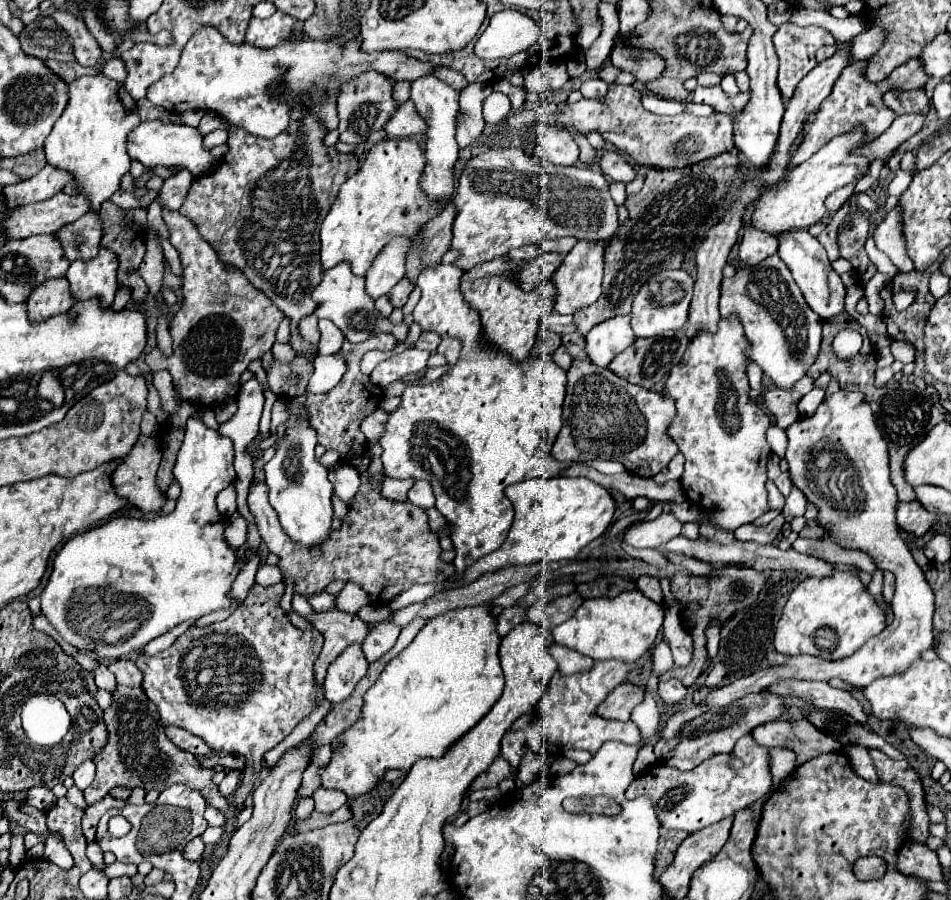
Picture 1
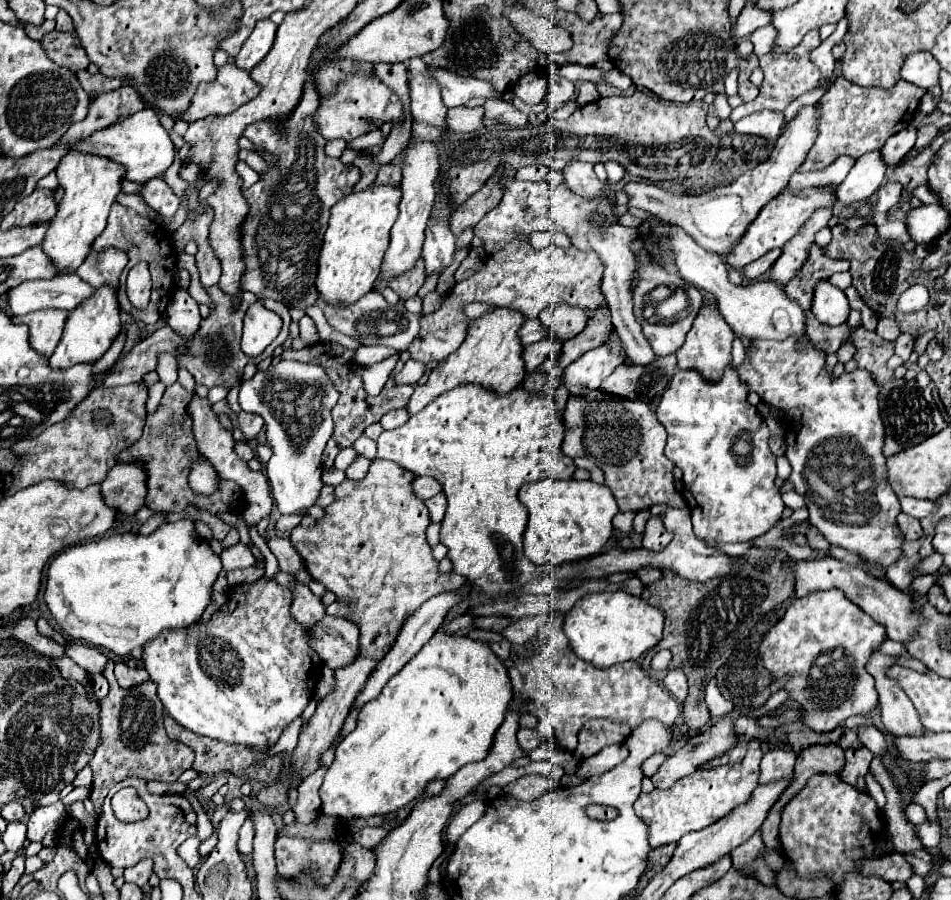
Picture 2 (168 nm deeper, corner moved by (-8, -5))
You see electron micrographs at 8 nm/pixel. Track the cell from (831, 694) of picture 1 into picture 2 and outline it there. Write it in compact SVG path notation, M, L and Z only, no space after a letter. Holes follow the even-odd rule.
M861 727L859 729L859 741L875 755L875 757L883 757L883 755L887 755L887 751L889 751L889 745L887 745L887 741L885 741L885 735L879 731L879 729L875 729L875 727Z

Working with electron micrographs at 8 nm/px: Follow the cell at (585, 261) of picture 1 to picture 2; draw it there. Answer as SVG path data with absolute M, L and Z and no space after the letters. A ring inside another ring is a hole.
M559 303L559 305L553 305L553 307L545 309L539 315L539 319L541 319L543 327L549 331L551 341L565 343L585 329L589 315L587 315L587 311L581 311L577 307L569 307L565 303Z

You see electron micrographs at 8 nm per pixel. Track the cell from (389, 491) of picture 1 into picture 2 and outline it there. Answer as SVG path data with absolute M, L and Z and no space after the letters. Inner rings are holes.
M415 477L413 491L421 499L431 499L433 495L441 493L441 483L437 479L433 479L433 477Z

